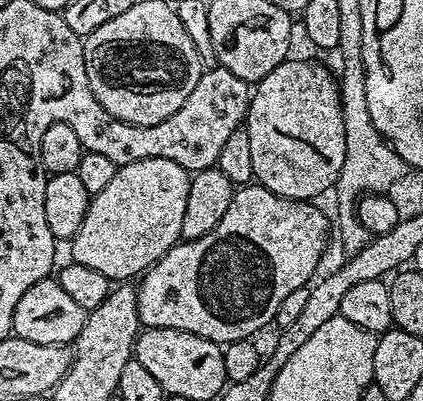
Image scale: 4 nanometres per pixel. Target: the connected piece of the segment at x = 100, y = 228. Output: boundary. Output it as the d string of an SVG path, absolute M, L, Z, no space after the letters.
M148 158L120 167L115 172L111 184L107 184L103 192L90 197L87 216L83 216L83 224L71 240L72 261L83 264L87 268L95 268L95 272L103 272L103 276L111 280L133 280L144 274L172 246L182 241L183 212L187 209L190 177L190 171L175 164L175 160Z

